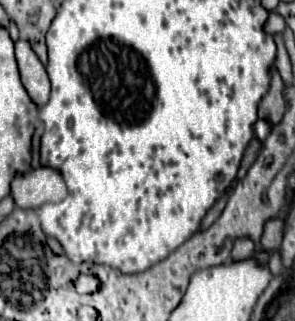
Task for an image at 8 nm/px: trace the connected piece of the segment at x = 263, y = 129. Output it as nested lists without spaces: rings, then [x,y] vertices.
[[[258,118],[256,122],[254,122],[254,136],[264,144],[264,140],[266,140],[266,136],[272,132],[272,124],[270,124],[270,120],[266,120],[266,118]]]

